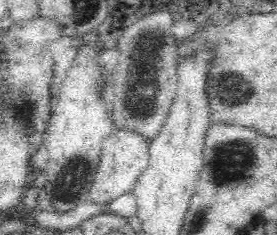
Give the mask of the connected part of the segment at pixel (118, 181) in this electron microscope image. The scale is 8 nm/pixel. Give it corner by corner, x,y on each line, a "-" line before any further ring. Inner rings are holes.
117,132
102,143
100,161
89,189
89,201
95,205
109,204
113,199
129,193
135,187
139,176
147,167
148,144
141,136
133,132

